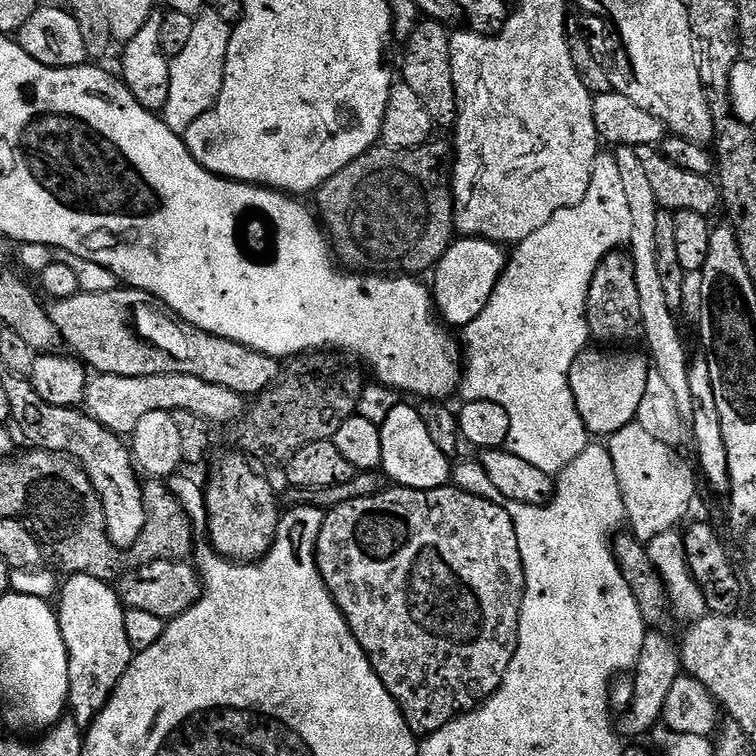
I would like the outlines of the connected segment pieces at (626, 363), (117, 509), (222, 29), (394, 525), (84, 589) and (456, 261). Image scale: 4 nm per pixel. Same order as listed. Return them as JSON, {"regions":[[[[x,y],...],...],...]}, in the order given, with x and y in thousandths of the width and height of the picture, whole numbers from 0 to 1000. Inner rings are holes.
{"regions":[[[[774,462],[767,466],[754,487],[755,519],[762,541],[782,575],[804,579],[841,554],[844,537],[854,516],[858,478],[839,467],[815,468],[812,463]]],[[[12,496],[4,507],[8,521],[13,524],[15,560],[26,565],[28,574],[42,586],[38,589],[44,594],[54,598],[81,597],[104,611],[132,660],[144,712],[155,725],[173,726],[175,718],[190,704],[193,656],[185,652],[187,631],[171,589],[104,538],[83,540],[56,532],[42,513],[41,501]]],[[[270,13],[255,25],[246,61],[241,61],[241,66],[226,75],[222,86],[225,114],[220,140],[214,146],[214,157],[225,172],[243,176],[258,159],[271,153],[286,139],[296,107],[299,71],[306,49],[307,37],[303,28],[296,26],[286,16]]],[[[528,643],[515,644],[507,651],[501,651],[499,656],[485,656],[484,659],[474,659],[463,667],[450,667],[444,672],[433,673],[429,684],[429,694],[423,702],[423,710],[418,718],[418,746],[423,750],[423,763],[429,767],[429,772],[434,778],[434,784],[442,791],[442,796],[450,804],[450,811],[458,817],[458,823],[463,828],[463,833],[468,839],[468,844],[479,854],[479,860],[487,868],[487,873],[492,877],[492,885],[500,892],[500,897],[511,907],[511,913],[534,939],[534,948],[545,967],[552,971],[565,971],[577,968],[585,960],[590,960],[597,952],[604,947],[614,946],[615,942],[623,942],[626,937],[640,930],[647,921],[659,913],[659,907],[665,902],[669,886],[675,881],[675,876],[683,864],[683,851],[685,849],[685,839],[688,837],[688,803],[693,795],[693,745],[690,743],[690,733],[685,728],[685,706],[680,690],[675,685],[671,671],[665,665],[655,667],[651,659],[630,656],[622,648],[614,651],[608,646],[598,646],[599,643],[589,643],[577,647],[542,647]]],[[[107,757],[89,766],[77,783],[77,813],[93,881],[90,937],[102,958],[115,960],[143,933],[156,902],[175,880],[177,864],[164,837],[167,806],[155,779],[149,774],[147,778],[142,766]]],[[[632,312],[599,316],[574,356],[574,407],[581,422],[594,435],[603,437],[611,437],[618,429],[627,426],[627,421],[632,421],[632,415],[643,410],[656,374],[667,360],[668,348],[668,329],[652,317],[638,317]]]]}

